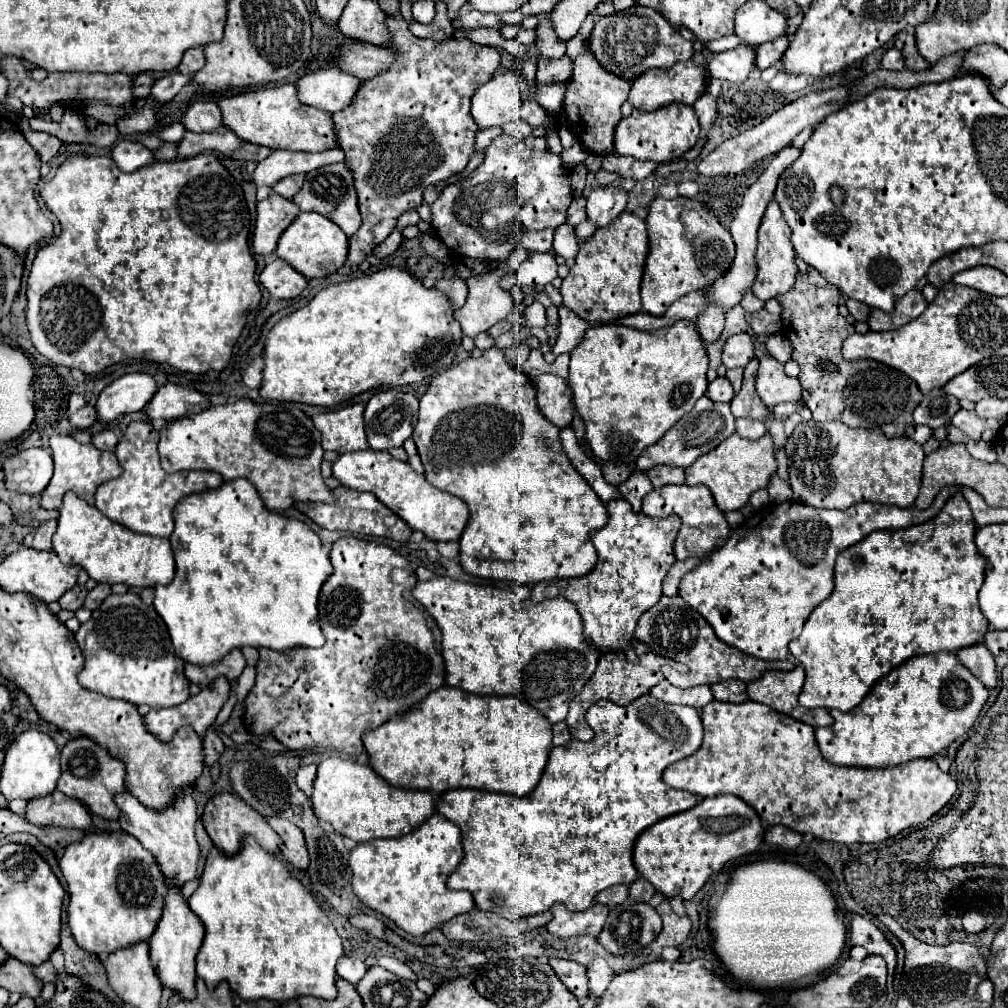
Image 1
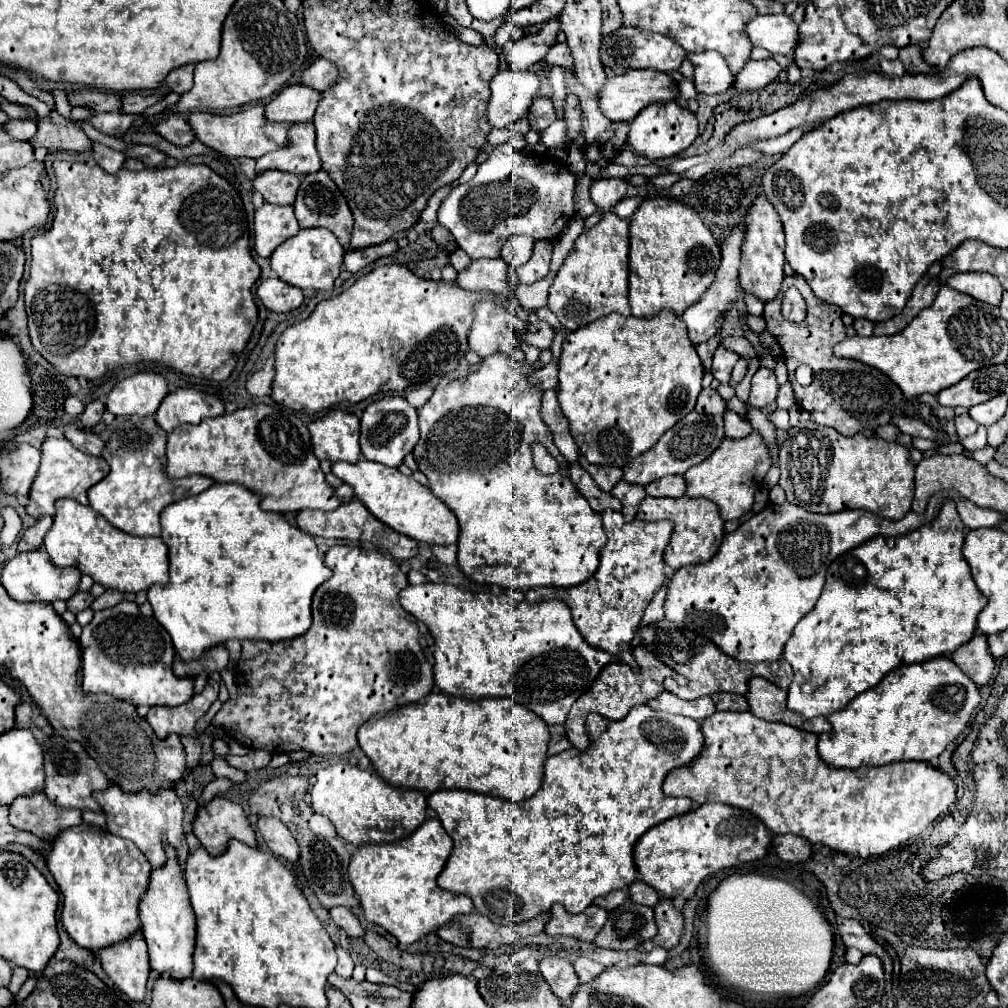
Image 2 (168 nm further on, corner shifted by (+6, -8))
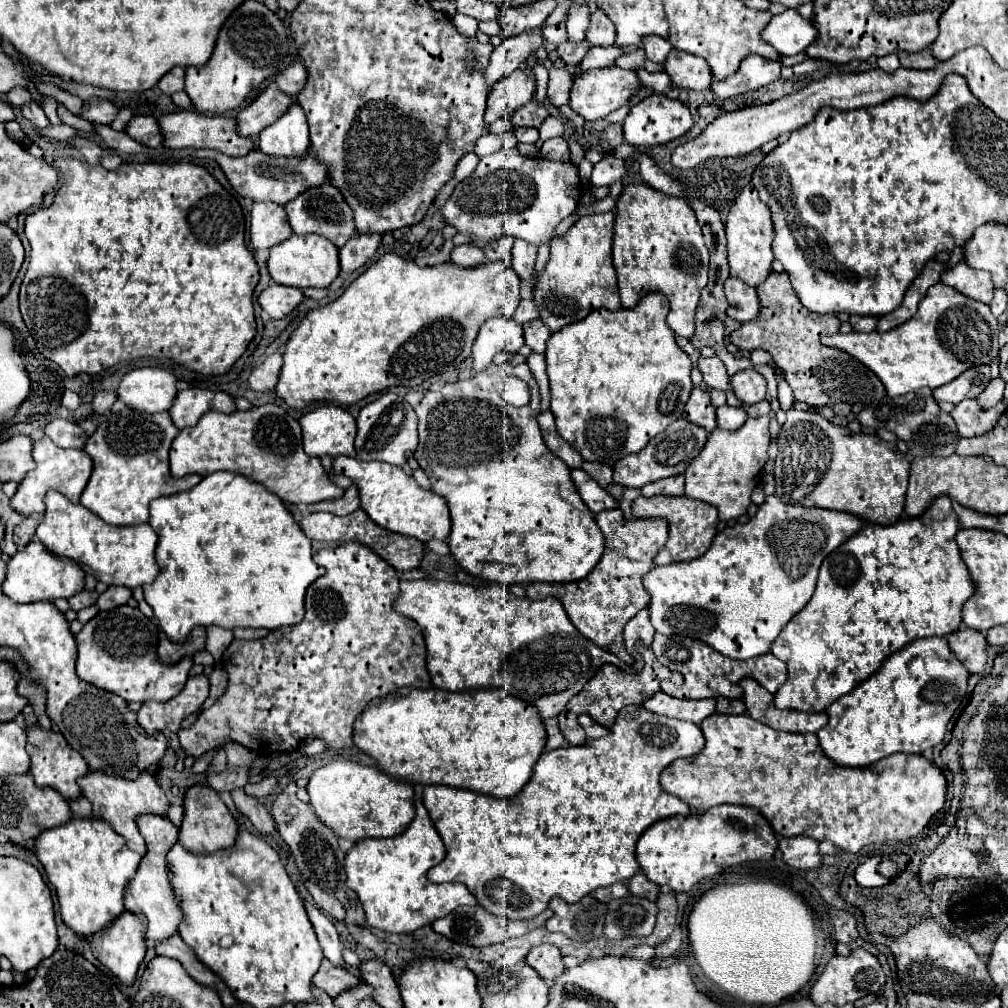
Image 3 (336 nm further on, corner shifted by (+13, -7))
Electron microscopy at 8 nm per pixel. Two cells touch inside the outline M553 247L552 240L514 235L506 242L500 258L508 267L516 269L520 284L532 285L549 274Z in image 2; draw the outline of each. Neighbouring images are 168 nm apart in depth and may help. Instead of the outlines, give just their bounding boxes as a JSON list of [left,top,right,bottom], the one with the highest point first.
[[500,235,535,269],[517,240,553,285]]

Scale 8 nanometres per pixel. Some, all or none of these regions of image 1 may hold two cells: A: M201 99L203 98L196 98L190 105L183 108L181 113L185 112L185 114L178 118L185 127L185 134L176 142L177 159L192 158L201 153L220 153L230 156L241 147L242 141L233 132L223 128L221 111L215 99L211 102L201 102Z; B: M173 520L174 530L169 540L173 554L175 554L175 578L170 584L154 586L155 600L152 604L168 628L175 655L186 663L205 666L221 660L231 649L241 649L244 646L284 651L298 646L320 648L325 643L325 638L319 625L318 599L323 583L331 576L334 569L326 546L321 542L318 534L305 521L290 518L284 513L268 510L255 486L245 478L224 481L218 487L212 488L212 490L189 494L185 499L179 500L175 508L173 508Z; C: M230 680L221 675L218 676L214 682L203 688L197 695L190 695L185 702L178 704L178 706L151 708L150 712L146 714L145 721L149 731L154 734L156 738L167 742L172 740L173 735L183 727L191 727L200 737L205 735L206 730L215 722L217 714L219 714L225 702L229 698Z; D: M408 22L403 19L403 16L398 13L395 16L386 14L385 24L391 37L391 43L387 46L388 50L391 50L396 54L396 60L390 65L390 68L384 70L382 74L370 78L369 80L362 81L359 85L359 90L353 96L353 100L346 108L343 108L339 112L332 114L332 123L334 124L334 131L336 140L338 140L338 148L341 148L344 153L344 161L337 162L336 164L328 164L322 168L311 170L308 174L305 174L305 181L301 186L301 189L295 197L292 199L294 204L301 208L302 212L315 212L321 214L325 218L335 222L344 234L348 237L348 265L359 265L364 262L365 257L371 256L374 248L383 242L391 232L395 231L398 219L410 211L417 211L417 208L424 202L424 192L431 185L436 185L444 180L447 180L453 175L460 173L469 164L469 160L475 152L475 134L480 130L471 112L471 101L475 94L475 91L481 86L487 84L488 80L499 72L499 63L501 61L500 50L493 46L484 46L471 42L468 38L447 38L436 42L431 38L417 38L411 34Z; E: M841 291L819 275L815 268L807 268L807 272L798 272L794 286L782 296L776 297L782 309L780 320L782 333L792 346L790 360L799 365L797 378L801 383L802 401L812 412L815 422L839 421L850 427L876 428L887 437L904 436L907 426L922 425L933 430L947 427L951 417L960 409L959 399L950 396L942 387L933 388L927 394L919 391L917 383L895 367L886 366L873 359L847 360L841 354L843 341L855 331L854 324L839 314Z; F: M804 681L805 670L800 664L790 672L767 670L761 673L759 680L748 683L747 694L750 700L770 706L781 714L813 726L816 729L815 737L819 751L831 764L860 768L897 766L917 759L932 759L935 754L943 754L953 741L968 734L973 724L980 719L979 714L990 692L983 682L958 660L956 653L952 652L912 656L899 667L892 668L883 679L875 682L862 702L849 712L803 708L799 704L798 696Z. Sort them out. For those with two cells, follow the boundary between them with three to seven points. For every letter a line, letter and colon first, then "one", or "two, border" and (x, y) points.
A: two, border (222, 128), (202, 133), (185, 131)
B: one
C: one
D: two, border (344, 161), (352, 177), (361, 217), (360, 225), (354, 234), (348, 237)
E: two, border (923, 395), (911, 413), (911, 419), (914, 423)
F: two, border (830, 711), (830, 716), (833, 719), (832, 723), (819, 726), (816, 729)

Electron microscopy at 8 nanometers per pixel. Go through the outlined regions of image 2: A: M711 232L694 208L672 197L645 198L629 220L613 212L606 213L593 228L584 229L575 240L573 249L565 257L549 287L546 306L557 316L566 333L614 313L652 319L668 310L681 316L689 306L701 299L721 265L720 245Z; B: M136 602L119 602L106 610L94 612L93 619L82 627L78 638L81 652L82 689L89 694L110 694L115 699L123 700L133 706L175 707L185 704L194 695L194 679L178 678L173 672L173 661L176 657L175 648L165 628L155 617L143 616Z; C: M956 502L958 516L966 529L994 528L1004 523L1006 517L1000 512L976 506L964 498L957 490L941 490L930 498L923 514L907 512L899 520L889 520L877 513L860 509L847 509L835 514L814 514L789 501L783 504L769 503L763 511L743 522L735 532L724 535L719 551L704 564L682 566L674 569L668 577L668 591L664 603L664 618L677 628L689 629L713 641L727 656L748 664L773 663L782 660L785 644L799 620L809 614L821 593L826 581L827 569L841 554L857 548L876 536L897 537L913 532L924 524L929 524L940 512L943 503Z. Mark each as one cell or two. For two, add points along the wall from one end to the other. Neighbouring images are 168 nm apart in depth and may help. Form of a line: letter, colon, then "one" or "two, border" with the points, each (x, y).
A: two, border (629, 220), (627, 291), (628, 303), (632, 314)
B: one
C: one

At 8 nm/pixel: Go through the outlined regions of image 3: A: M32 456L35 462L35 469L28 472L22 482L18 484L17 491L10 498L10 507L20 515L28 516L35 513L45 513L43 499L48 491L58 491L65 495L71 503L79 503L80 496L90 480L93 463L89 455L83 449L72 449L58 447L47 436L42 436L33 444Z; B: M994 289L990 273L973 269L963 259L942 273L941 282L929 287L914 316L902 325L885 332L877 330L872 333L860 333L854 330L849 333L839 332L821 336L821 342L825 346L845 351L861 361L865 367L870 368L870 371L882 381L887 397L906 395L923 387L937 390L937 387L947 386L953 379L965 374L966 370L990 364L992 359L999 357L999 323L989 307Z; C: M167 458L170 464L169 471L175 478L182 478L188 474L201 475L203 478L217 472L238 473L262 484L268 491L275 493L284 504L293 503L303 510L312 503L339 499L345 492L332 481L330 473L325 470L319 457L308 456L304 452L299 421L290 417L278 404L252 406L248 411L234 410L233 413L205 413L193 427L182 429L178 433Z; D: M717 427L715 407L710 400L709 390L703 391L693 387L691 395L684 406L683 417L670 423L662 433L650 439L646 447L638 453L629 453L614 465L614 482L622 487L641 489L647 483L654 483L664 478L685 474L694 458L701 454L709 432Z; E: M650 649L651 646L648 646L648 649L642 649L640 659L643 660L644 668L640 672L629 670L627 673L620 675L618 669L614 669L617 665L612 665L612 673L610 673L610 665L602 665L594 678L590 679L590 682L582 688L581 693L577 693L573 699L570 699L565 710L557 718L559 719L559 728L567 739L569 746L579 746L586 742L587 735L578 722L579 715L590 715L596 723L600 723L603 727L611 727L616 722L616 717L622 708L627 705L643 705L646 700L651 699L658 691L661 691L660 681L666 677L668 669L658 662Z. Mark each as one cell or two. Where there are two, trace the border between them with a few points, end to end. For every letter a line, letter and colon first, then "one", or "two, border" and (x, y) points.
A: one
B: two, border (940, 282), (948, 284), (969, 298), (974, 298), (988, 304)
C: one
D: two, border (683, 417), (689, 422), (702, 426), (708, 432)
E: one

